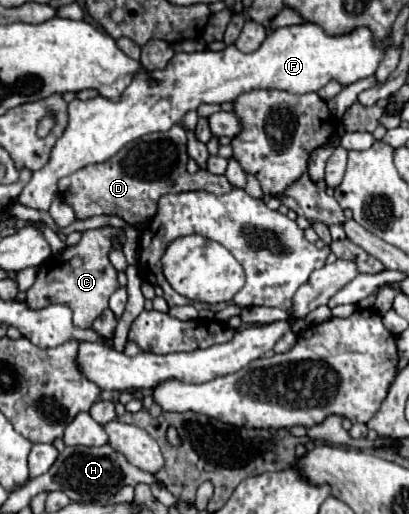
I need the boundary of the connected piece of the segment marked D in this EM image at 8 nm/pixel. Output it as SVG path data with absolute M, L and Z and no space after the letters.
M176 124L168 132L146 134L136 142L126 144L108 162L90 164L78 172L60 178L60 196L72 206L78 220L98 214L118 214L130 224L152 218L158 208L158 200L164 194L180 194L190 190L206 190L212 194L226 194L232 190L226 176L216 176L206 170L196 174L186 172L186 130Z

